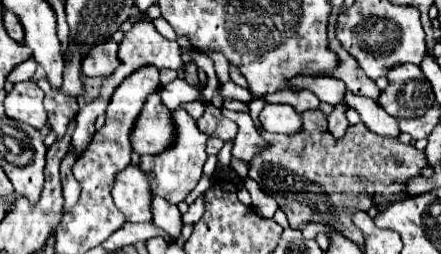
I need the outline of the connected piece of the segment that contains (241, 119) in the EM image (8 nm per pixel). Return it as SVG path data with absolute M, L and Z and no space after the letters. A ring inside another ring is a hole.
M222 107L221 112L228 119L232 119L234 123L240 123L240 131L238 131L238 137L232 147L234 157L250 161L256 153L260 153L266 147L264 137L258 133L252 117L247 112L230 111L225 107Z

